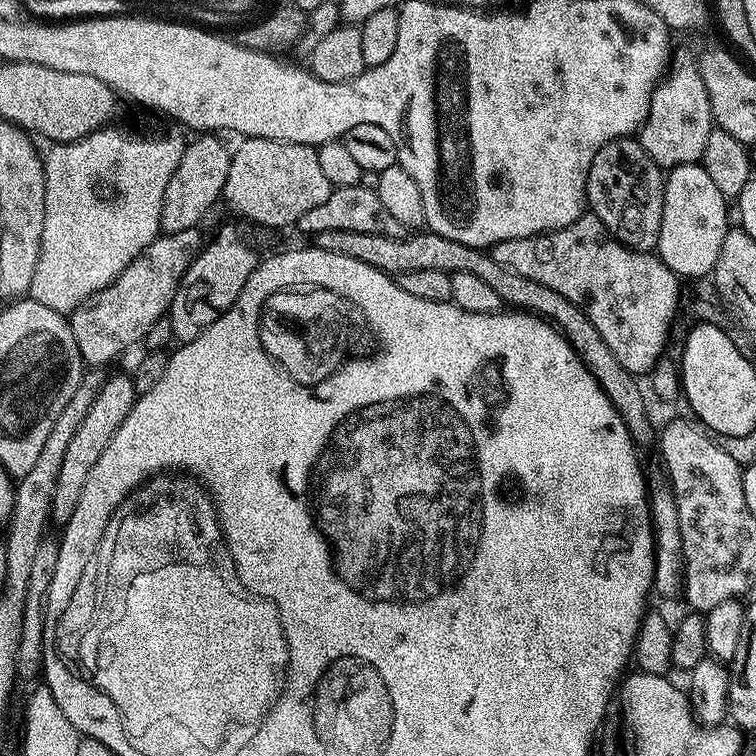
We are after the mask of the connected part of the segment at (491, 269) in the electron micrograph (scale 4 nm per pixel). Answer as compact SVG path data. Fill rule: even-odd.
M322 230L315 233L315 247L330 250L333 254L346 254L346 258L358 258L358 262L366 262L366 266L374 266L374 270L385 274L399 274L410 270L442 270L458 274L474 274L486 286L498 293L498 298L509 309L527 312L545 319L556 331L564 335L570 342L573 351L580 356L581 362L588 367L590 374L602 386L606 398L618 410L626 430L632 435L637 445L643 446L658 436L657 429L652 427L650 418L646 418L645 389L635 380L633 369L622 366L614 354L610 354L610 346L602 342L602 334L594 330L594 322L586 318L586 314L570 298L562 298L558 290L550 290L550 286L542 286L542 282L534 282L534 278L526 278L522 274L514 274L510 266L502 266L502 262L494 262L494 258L483 248L466 246L462 242L454 242L454 238L442 238L442 234L431 230L420 230L409 234L406 238L390 238L382 234L358 234L358 230Z

